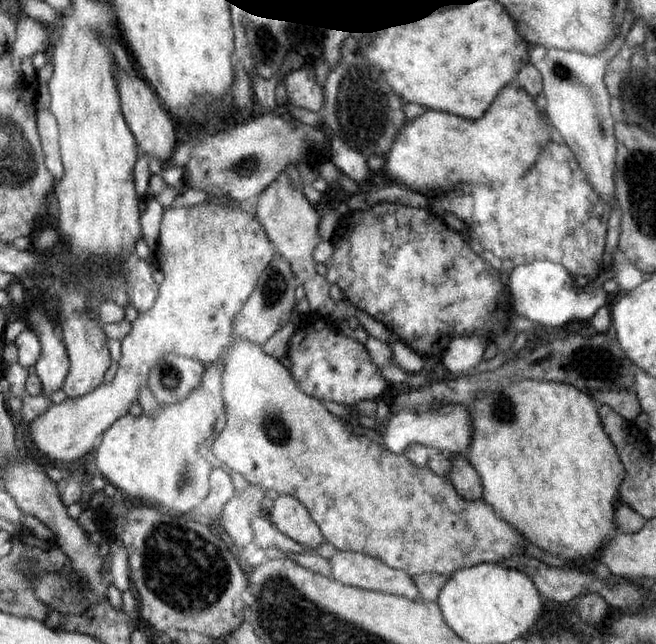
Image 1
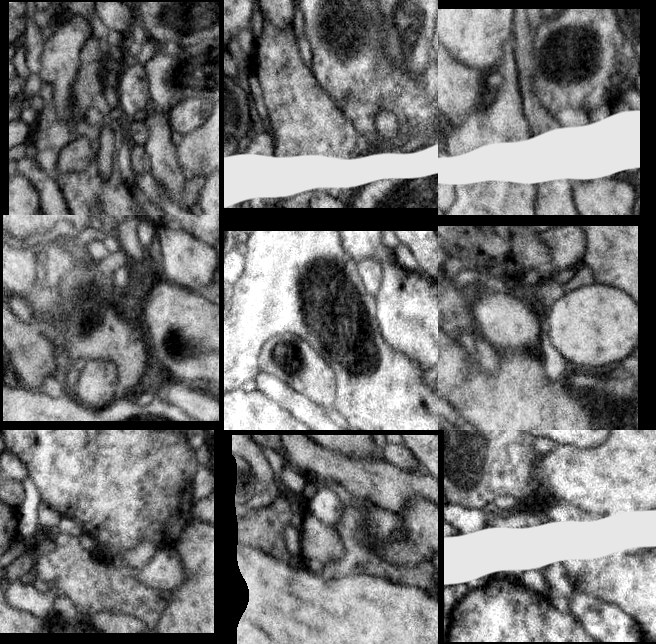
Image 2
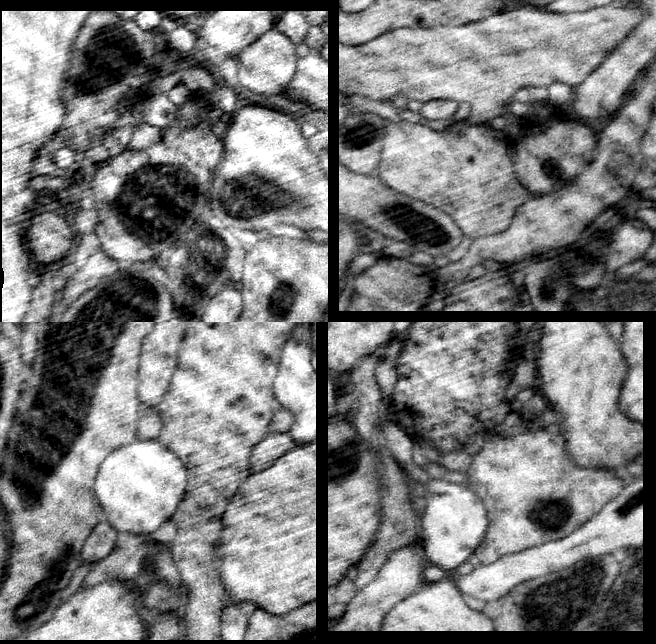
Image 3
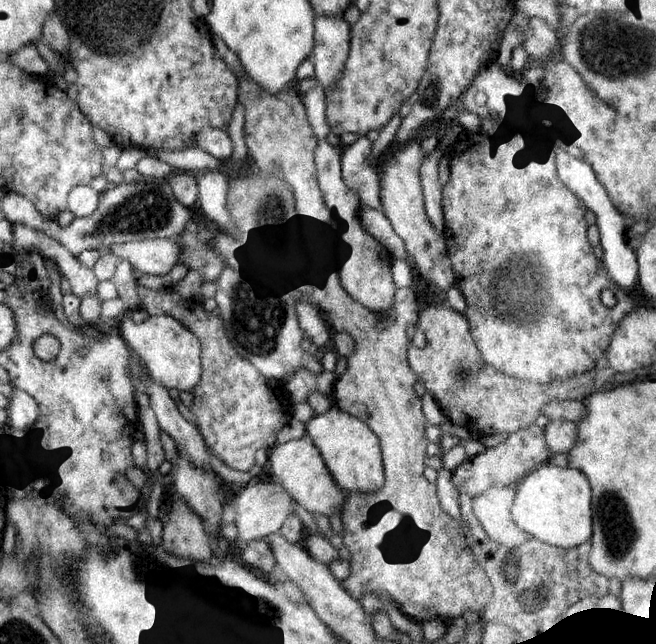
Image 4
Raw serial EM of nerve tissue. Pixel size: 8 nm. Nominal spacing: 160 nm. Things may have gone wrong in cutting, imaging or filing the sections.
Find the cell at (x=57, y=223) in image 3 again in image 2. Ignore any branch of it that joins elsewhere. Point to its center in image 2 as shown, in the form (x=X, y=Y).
(x=97, y=384)

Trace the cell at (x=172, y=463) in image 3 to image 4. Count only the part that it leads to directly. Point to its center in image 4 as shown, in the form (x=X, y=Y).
(x=553, y=504)

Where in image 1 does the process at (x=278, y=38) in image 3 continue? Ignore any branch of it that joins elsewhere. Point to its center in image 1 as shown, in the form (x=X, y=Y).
(x=367, y=500)

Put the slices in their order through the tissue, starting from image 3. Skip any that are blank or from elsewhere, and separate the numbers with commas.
3, 1, 2, 4

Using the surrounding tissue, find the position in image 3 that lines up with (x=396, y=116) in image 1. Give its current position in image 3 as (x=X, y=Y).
(x=608, y=344)

